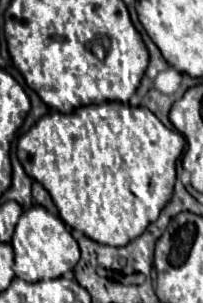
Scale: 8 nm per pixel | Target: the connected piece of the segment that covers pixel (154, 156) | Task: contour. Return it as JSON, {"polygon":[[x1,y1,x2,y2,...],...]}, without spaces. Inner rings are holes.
{"polygon":[[107,101,101,105,85,105,71,113,49,111,19,139,17,155,27,175,49,191,57,205,59,217,69,227,83,231,97,243,123,247,131,239,139,237,145,227,159,217,163,205,171,199,175,161,183,147,183,135,167,129,149,109]]}

